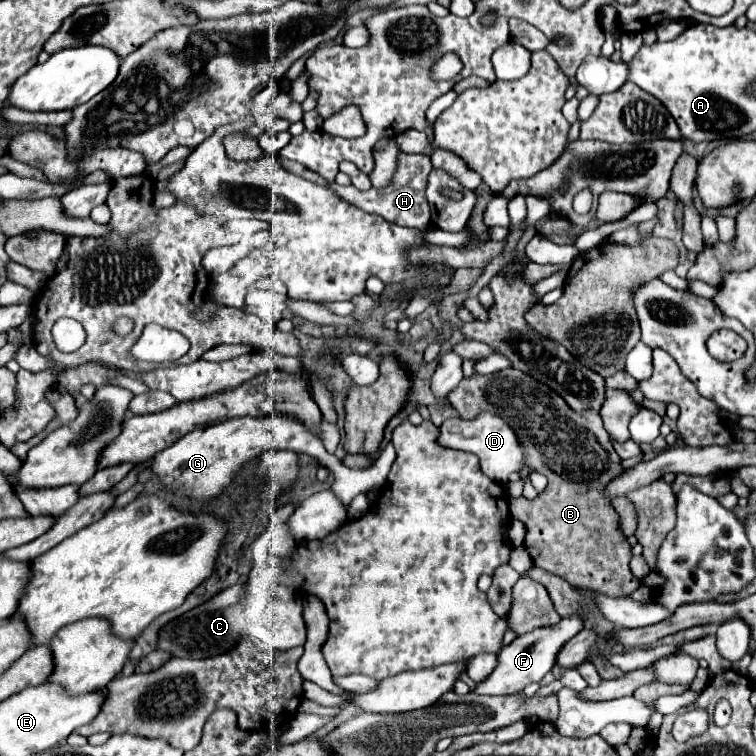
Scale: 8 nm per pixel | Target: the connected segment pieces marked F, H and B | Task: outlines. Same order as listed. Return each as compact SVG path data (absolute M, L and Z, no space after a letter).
M569 614L569 616L561 618L561 622L555 626L535 628L533 632L517 636L509 646L503 646L503 650L497 654L499 666L495 668L491 678L477 684L475 694L487 696L512 695L521 692L523 686L527 686L531 682L539 682L549 670L553 670L559 650L573 636L577 636L581 630L583 630L583 618L579 614Z
M399 154L401 158L397 158L397 170L395 170L395 178L391 178L391 184L385 186L383 190L379 188L371 188L367 192L359 192L355 186L329 186L331 190L335 190L335 194L339 194L339 198L347 200L349 204L359 206L361 210L373 212L383 216L387 222L395 222L397 226L407 226L407 228L427 228L431 212L425 200L425 182L427 182L427 174L431 172L431 160L425 154Z
M517 368L463 378L457 388L451 390L447 400L453 404L461 418L475 418L475 414L491 410L493 414L499 414L505 422L511 422L511 428L517 430L519 440L523 442L523 450L527 450L527 466L547 476L549 486L535 500L527 500L523 496L509 500L511 516L527 526L525 546L535 566L547 570L549 574L565 578L571 586L583 586L605 596L627 596L637 590L639 582L629 570L631 546L619 530L615 510L611 510L611 498L607 496L607 484L623 474L623 466L621 458L615 454L609 442L609 434L603 428L601 416L595 414L595 410L573 412L563 402L563 398L559 398L559 394L555 394L549 386L535 382L535 378L519 372Z

